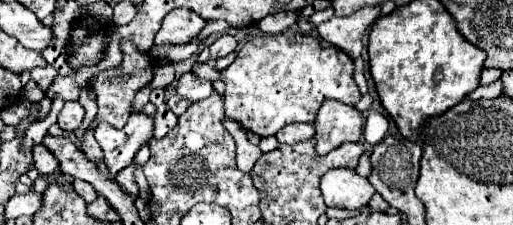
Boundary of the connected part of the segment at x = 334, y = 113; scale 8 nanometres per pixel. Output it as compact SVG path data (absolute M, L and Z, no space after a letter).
M323 101L315 117L317 153L327 155L347 141L361 141L363 115L353 107L339 101Z

